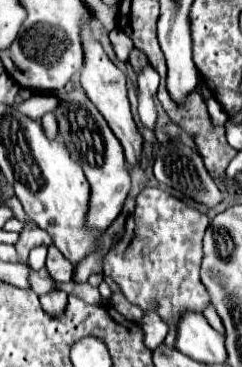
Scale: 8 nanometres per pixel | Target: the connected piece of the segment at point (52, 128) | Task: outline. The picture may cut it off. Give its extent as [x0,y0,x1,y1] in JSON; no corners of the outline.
[42,113,58,139]

